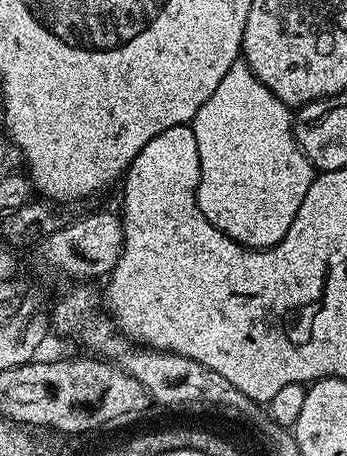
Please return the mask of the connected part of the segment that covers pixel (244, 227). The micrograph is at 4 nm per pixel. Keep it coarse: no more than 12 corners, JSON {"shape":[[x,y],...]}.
{"shape":[[242,58],[192,119],[206,222],[272,248],[318,175]]}

